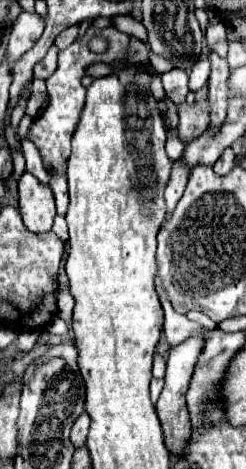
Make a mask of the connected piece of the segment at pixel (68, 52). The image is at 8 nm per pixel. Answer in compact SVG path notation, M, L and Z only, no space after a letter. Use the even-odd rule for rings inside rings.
M91 26L81 40L75 40L65 50L59 50L59 66L57 66L55 74L47 78L49 104L47 104L45 112L41 112L33 120L33 124L31 124L31 128L25 136L33 144L37 144L39 154L43 156L43 164L47 164L47 172L55 170L59 174L65 174L65 170L67 170L67 160L69 160L69 154L71 154L71 136L75 132L75 126L79 122L79 116L81 116L81 110L83 110L83 104L85 104L85 88L81 84L81 80L85 76L85 70L91 64L97 64L97 62L109 64L109 62L115 62L115 60L123 58L123 52L127 52L127 40L129 40L129 36L119 32L113 26L105 28L105 30L99 30L99 28ZM93 36L103 36L103 38L109 40L109 50L105 54L93 54L89 50L87 44Z

